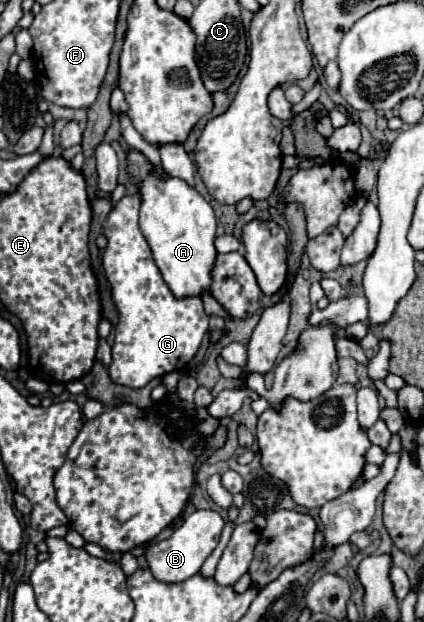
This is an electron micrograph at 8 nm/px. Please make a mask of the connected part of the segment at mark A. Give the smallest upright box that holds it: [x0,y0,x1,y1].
[126,147,216,297]

